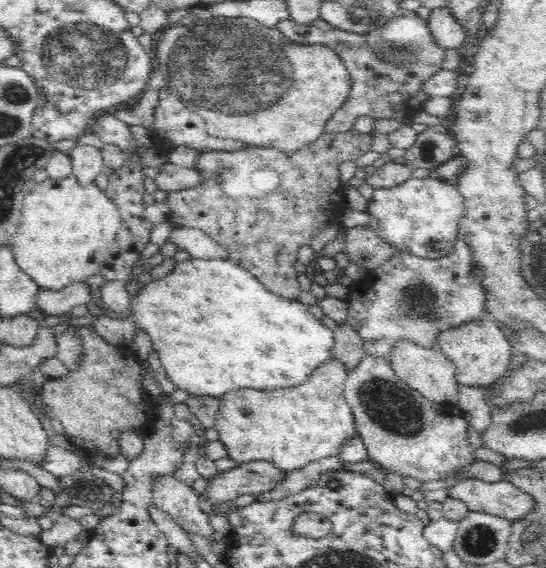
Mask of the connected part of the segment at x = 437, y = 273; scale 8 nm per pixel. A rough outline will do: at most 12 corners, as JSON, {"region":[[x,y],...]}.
{"region":[[398,252],[348,286],[368,356],[486,317],[481,268]]}

